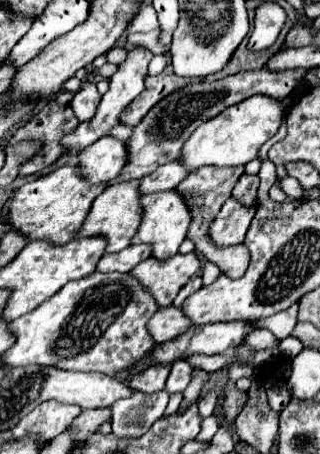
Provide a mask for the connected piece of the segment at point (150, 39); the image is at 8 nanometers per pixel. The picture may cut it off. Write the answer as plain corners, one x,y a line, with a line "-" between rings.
153,30
153,32
147,32
147,34
129,34
129,36
127,36
127,42
137,40
137,44
149,48
153,54
161,54
161,52
167,52
169,48
167,48
167,46
161,46
161,44
157,42
159,32
161,32
161,30

